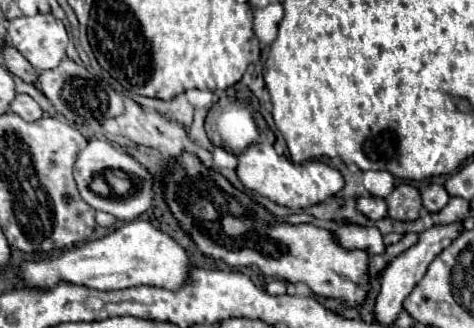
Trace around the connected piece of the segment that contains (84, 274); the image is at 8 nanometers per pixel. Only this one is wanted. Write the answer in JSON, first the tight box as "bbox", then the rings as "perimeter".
{"bbox":[20,219,190,291],"perimeter":[[[136,219],[124,223],[120,229],[102,239],[86,241],[80,247],[68,249],[60,257],[48,261],[26,261],[20,269],[20,277],[26,287],[36,289],[50,289],[60,281],[68,281],[100,291],[128,289],[136,285],[154,285],[176,291],[186,283],[188,271],[190,263],[186,251],[148,221]]]}

